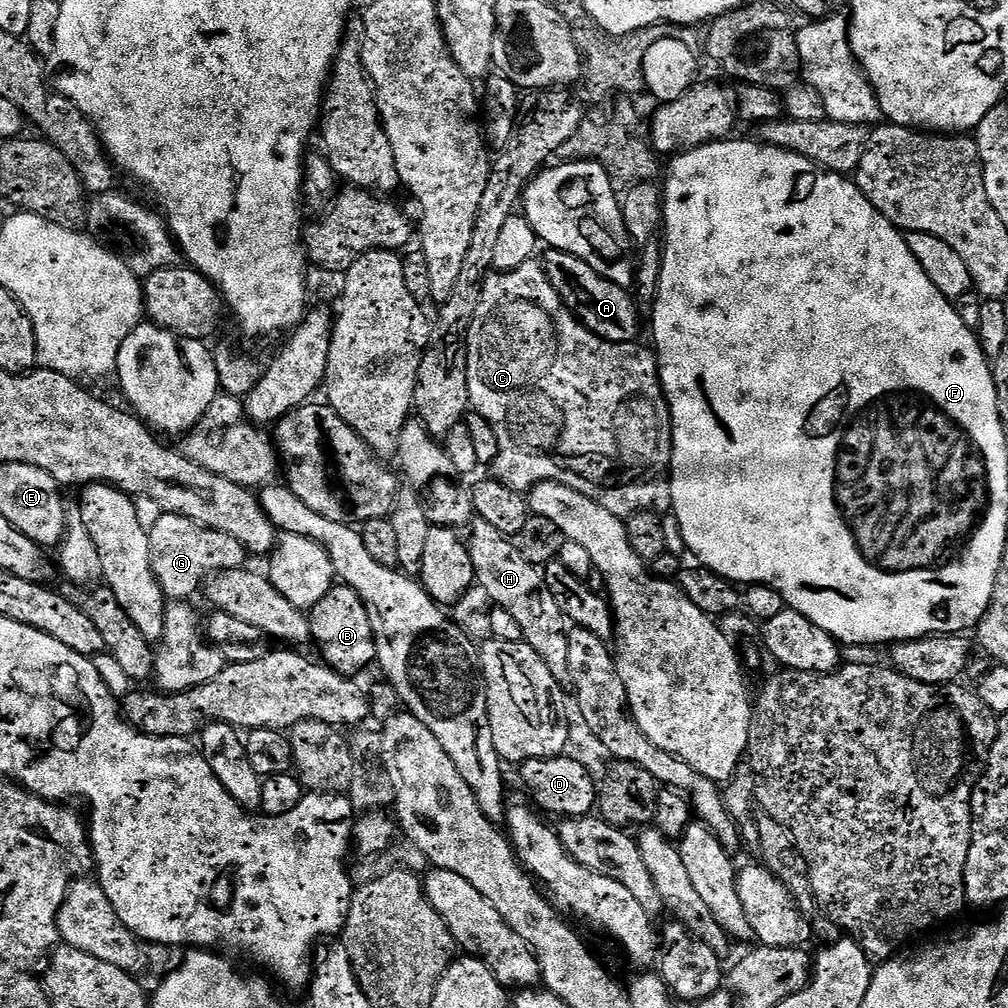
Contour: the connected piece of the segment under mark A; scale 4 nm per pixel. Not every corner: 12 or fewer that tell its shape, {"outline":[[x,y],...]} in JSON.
{"outline":[[554,248],[550,279],[562,302],[612,344],[639,337],[629,289]]}

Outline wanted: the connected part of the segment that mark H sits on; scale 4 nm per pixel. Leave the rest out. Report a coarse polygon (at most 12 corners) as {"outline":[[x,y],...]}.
{"outline":[[476,518],[476,584],[567,681],[568,631],[543,571]]}

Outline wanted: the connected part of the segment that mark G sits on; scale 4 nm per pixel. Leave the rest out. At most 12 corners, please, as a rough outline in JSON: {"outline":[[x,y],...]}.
{"outline":[[165,512],[150,558],[168,600],[245,567],[237,538]]}

